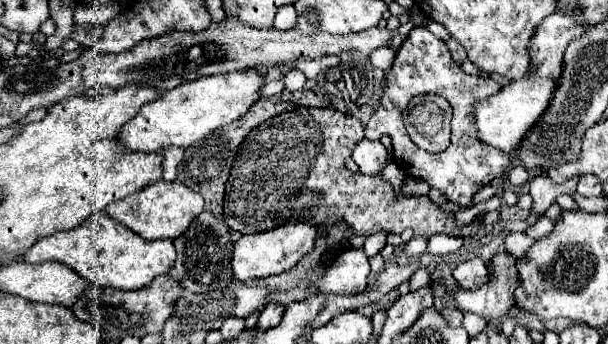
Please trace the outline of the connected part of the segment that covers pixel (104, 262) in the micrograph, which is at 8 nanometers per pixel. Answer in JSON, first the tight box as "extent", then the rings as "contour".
{"extent":[24,212,176,290],"contour":[[[106,212],[92,214],[88,222],[76,226],[74,230],[40,238],[24,254],[24,260],[30,264],[56,260],[96,286],[114,286],[120,290],[136,290],[146,286],[156,276],[166,274],[174,266],[174,258],[176,250],[172,240],[144,240],[130,228],[108,218]]]}

